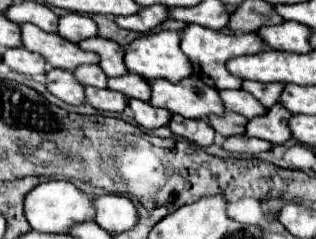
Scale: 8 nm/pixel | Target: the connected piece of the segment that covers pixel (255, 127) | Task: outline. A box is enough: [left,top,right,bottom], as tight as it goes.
[246,104,292,146]

